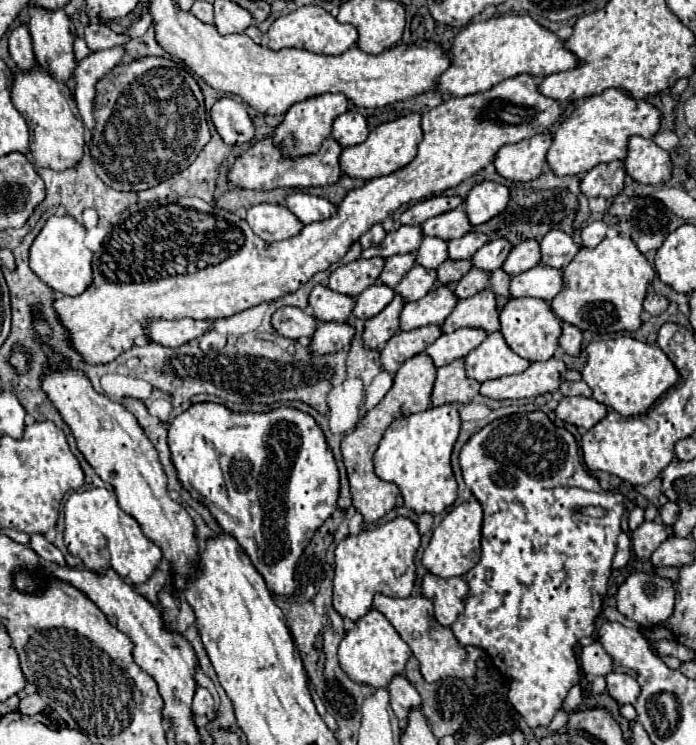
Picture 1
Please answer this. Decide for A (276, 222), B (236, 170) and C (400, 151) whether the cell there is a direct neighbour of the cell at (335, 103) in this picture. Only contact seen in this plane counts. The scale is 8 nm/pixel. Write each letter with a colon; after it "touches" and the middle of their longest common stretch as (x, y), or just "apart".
A: apart
B: touches (298, 155)
C: apart

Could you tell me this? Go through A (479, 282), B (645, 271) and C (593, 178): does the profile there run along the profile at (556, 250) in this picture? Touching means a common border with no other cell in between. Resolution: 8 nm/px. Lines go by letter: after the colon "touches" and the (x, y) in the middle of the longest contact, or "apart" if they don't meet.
A: apart
B: touches (572, 259)
C: apart

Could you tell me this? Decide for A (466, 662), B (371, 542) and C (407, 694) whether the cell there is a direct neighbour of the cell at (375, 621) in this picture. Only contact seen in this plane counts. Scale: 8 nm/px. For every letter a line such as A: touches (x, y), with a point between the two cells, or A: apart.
A: touches (395, 630)
B: touches (364, 615)
C: touches (392, 679)

